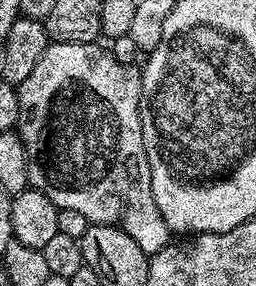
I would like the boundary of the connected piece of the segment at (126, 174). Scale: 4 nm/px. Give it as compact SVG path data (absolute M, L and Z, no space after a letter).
M58 41L51 43L47 51L43 51L43 59L35 63L35 71L23 79L23 83L17 86L19 95L19 119L16 131L23 139L23 147L27 151L27 175L32 188L43 191L51 203L55 203L58 209L70 209L87 215L90 223L95 225L113 225L116 229L122 229L147 255L152 255L161 250L164 245L170 244L171 231L159 213L159 207L155 203L155 195L151 191L151 167L147 163L147 151L143 147L143 123L141 122L141 69L137 65L119 63L119 59L113 57L108 48L100 49L100 44L80 45L79 43L67 43Z

